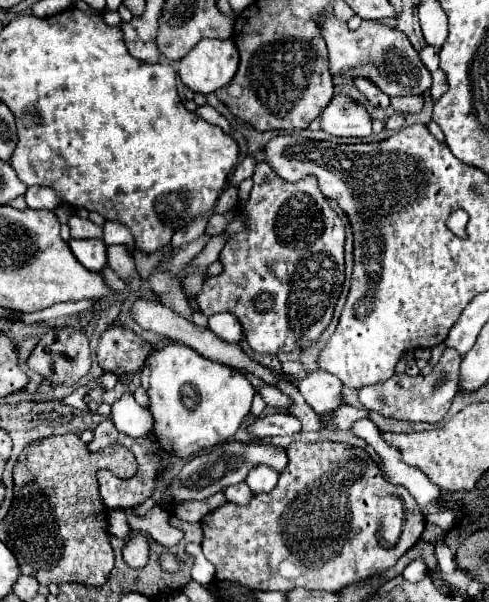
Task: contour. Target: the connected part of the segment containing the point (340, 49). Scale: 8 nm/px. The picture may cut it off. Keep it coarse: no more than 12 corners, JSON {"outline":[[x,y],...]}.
{"outline":[[323,18],[333,76],[365,76],[415,96],[431,72],[407,36],[363,20]]}

